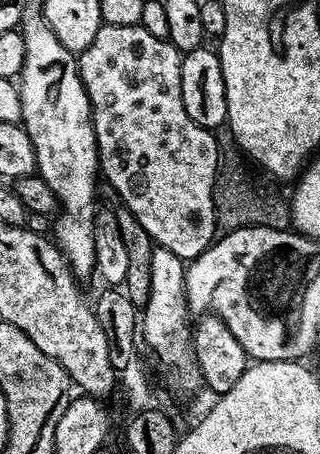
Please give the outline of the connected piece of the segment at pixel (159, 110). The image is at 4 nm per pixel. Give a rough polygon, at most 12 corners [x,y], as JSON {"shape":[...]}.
{"shape":[[101,25],[78,66],[99,174],[155,246],[217,238],[218,145],[182,52]]}

